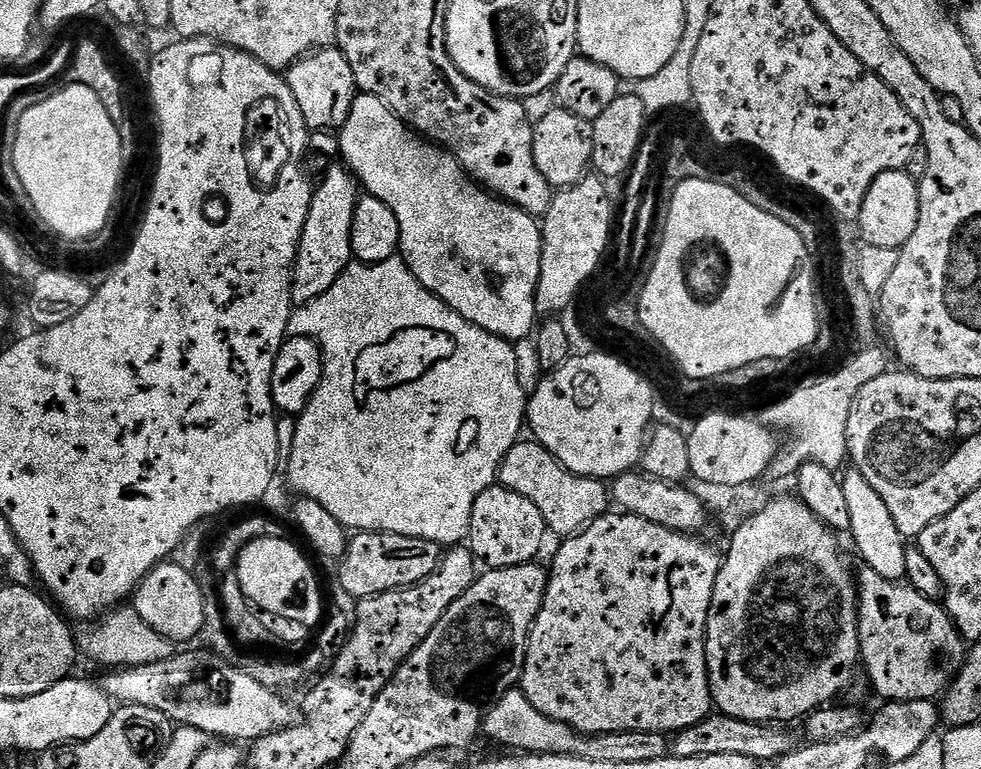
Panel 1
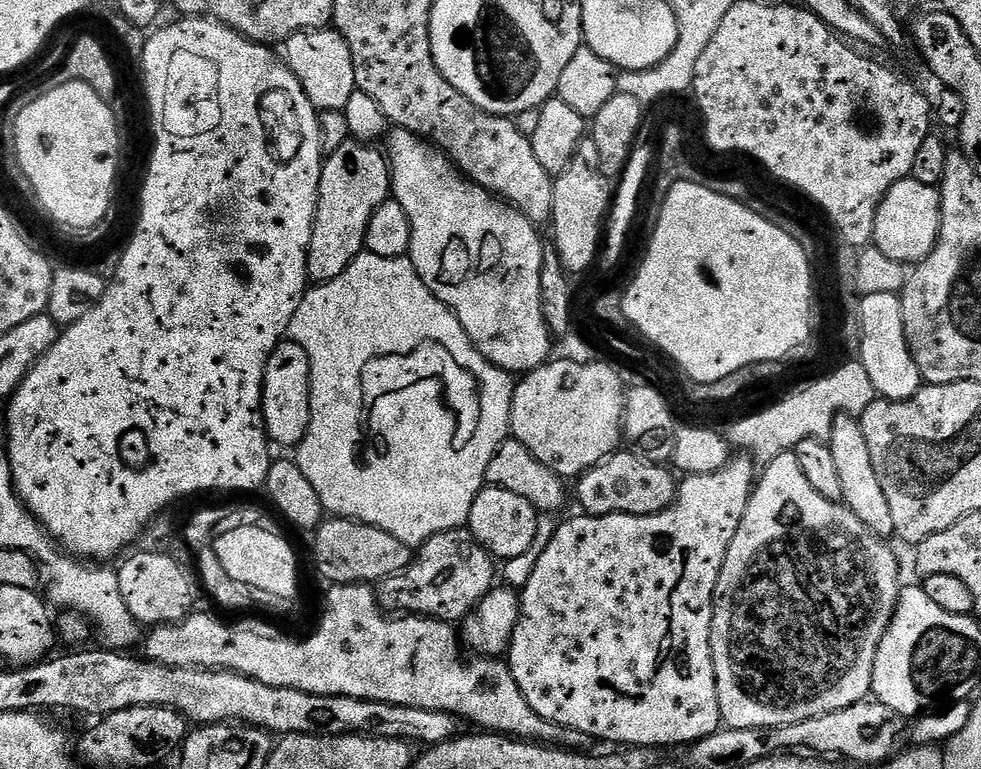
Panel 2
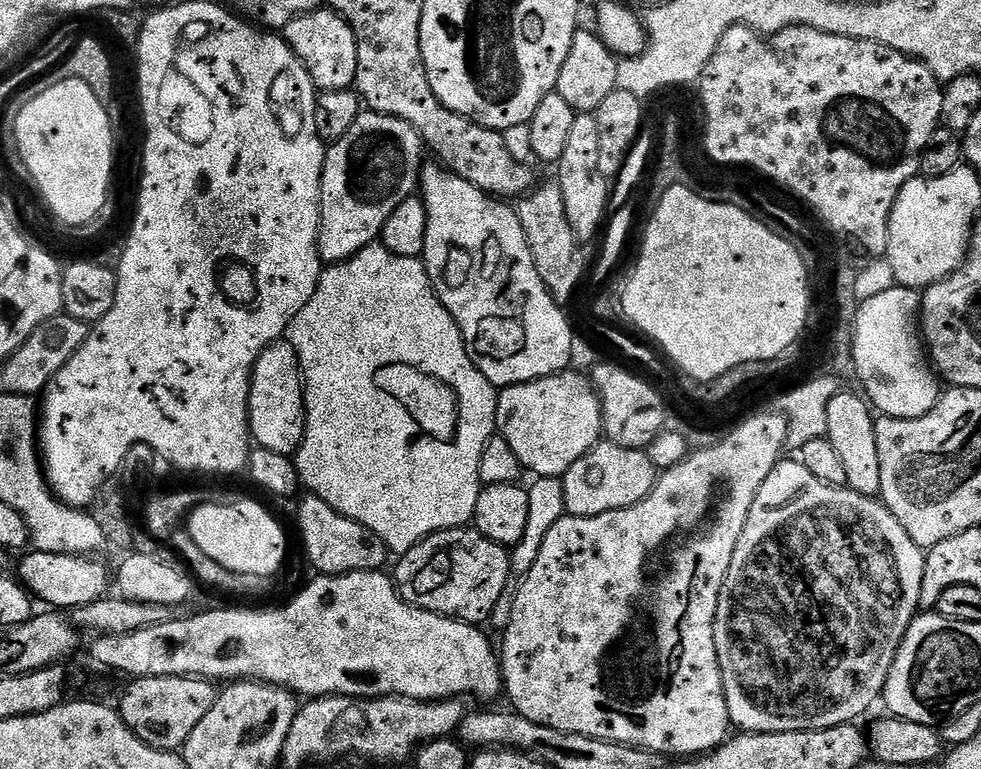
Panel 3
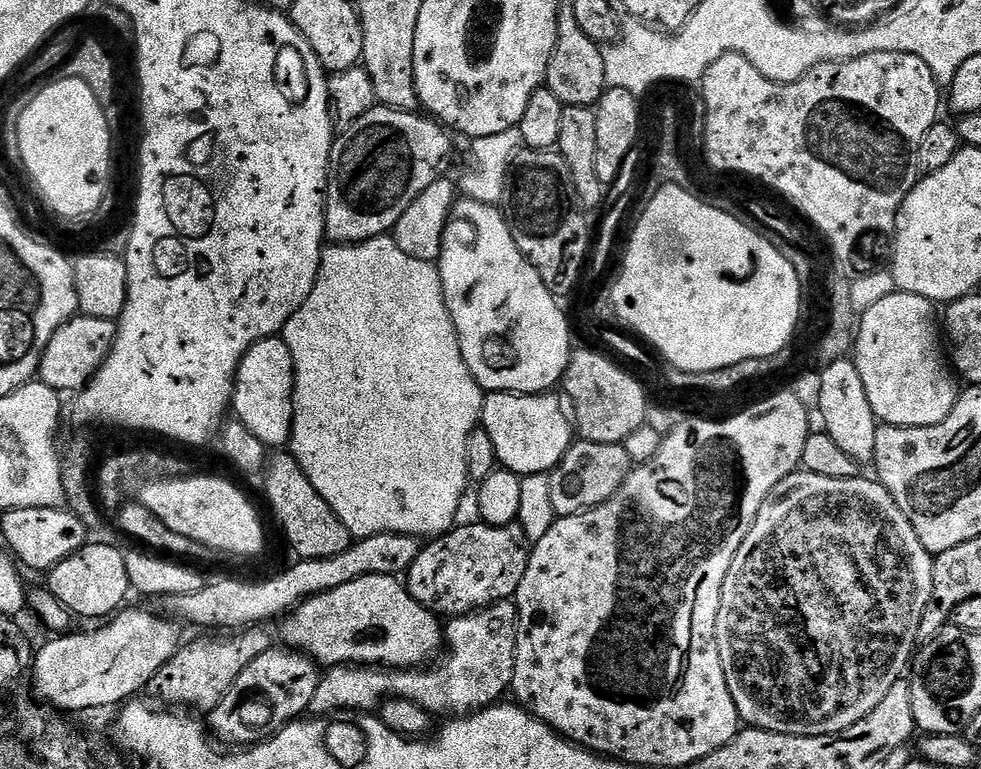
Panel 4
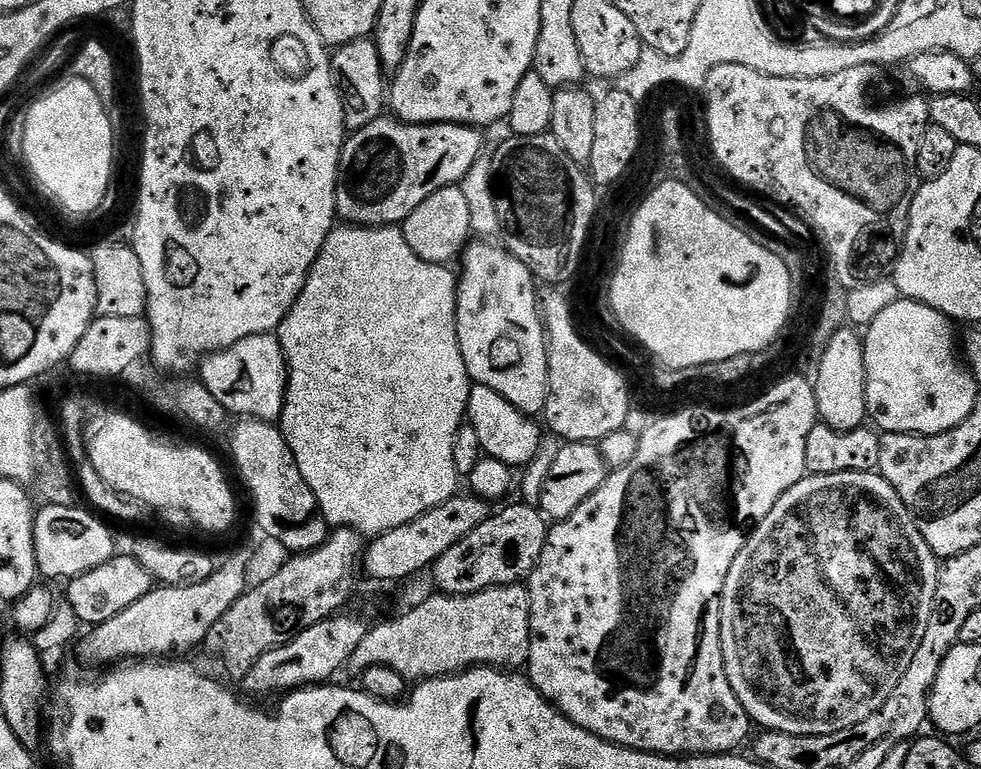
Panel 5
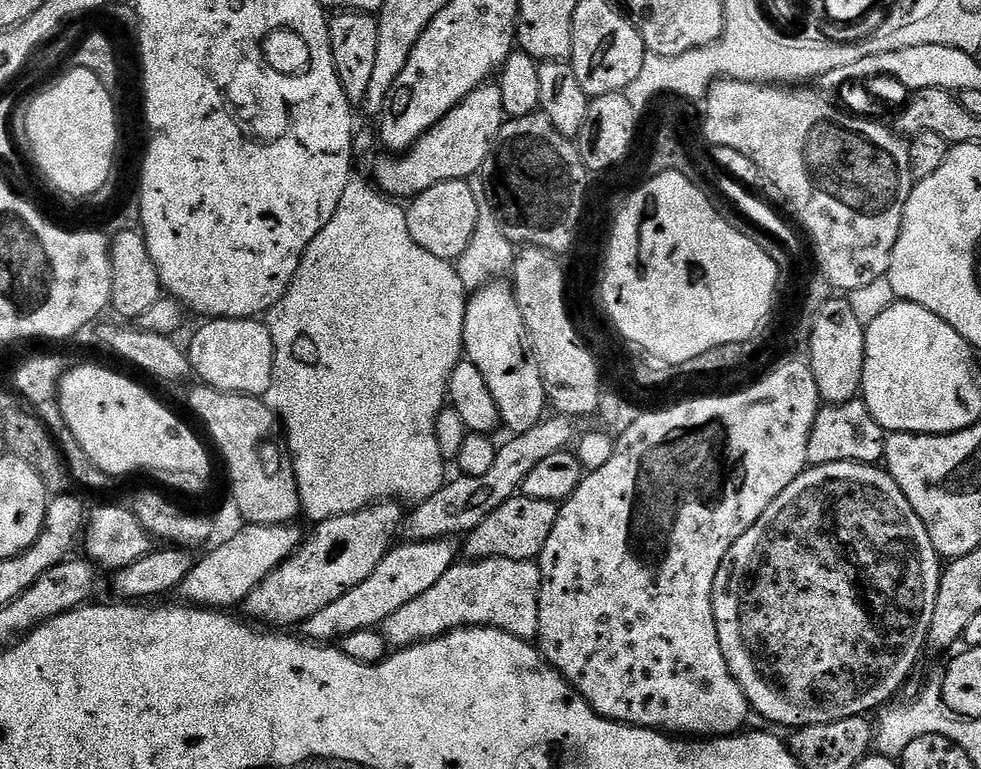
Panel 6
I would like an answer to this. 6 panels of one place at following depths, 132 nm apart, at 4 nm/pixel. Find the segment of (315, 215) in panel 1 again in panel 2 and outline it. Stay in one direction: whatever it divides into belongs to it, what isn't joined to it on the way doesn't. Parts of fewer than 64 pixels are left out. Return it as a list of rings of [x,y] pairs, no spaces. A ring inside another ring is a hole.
[[[350,138],[323,161],[308,251],[308,278],[313,285],[338,278],[338,274],[342,274],[342,270],[346,270],[346,266],[365,251],[366,226],[370,226],[374,210],[390,198],[392,170],[388,167],[387,155],[376,147],[375,143]]]

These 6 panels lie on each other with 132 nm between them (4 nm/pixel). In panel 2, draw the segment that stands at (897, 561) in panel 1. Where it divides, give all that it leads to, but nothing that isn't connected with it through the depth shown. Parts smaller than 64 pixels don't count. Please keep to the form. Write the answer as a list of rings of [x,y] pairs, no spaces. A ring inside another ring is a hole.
[[[843,414],[834,418],[832,433],[827,443],[832,446],[834,462],[838,470],[838,479],[842,481],[842,502],[874,535],[881,538],[891,537],[894,533],[894,517],[890,515],[890,506],[886,503],[886,494],[874,474],[874,461],[866,447],[866,438],[862,435],[862,426],[855,416]]]

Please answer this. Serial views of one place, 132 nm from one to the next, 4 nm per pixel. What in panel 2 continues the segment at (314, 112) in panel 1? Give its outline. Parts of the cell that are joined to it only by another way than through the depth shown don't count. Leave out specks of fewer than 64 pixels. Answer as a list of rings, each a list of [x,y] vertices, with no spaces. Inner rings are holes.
[[[335,27],[311,28],[305,32],[295,32],[282,41],[282,59],[288,69],[298,78],[306,98],[320,112],[338,110],[343,112],[352,95],[358,90],[354,78],[354,58],[346,38]]]

